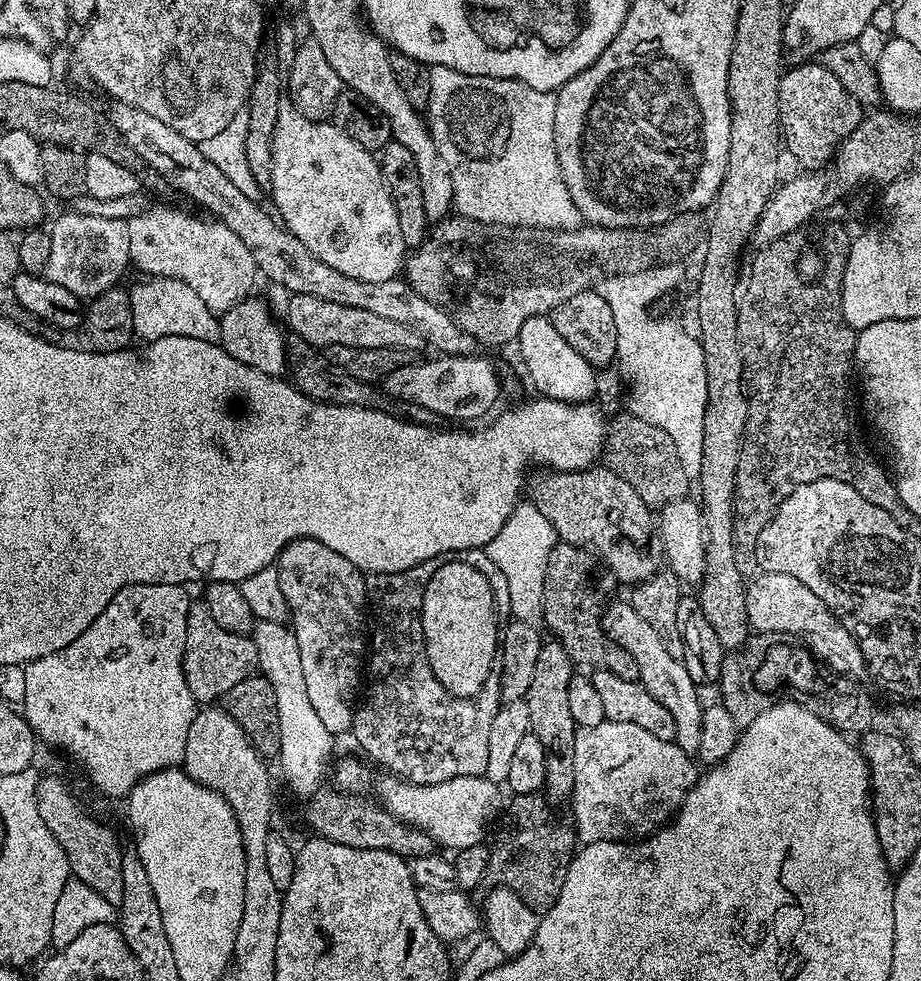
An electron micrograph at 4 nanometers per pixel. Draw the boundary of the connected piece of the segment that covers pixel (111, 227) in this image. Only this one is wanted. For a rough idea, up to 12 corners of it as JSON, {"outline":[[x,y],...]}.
{"outline":[[69,210],[43,275],[81,298],[130,268],[125,221]]}

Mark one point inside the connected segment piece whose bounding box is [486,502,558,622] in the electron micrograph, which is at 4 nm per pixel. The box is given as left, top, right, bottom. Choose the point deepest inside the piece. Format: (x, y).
(520, 549)

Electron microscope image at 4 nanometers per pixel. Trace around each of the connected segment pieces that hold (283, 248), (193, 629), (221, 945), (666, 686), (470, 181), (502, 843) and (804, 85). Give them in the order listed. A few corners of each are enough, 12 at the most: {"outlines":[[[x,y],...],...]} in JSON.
{"outlines":[[[113,101],[109,120],[145,165],[246,242],[259,275],[408,324],[446,356],[477,355],[407,279],[326,266],[154,115]],[[189,603],[184,677],[198,702],[257,671],[251,635]],[[179,767],[126,797],[174,960],[231,965],[234,810]],[[616,600],[604,633],[634,662],[640,683],[674,718],[674,743],[695,754],[704,704],[698,685]],[[435,65],[437,140],[512,140],[456,176],[484,224],[581,227],[554,146],[556,97]],[[543,795],[512,796],[488,871],[537,914],[578,848]],[[819,62],[783,73],[783,147],[827,165],[862,106]]]}

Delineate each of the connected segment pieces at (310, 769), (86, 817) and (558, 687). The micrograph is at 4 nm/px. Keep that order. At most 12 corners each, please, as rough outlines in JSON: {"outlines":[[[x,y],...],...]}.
{"outlines":[[[280,636],[282,734],[287,787],[318,788],[334,734],[306,694],[298,638]],[[60,776],[36,781],[38,814],[94,894],[122,902],[124,848]],[[545,639],[524,695],[529,733],[546,750],[542,792],[574,790],[578,729],[567,694],[574,661]]]}

